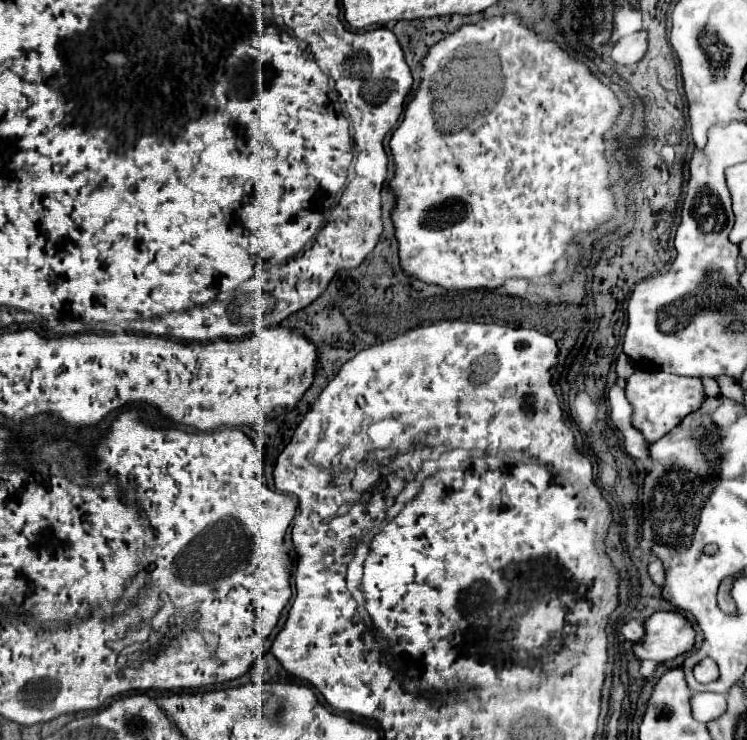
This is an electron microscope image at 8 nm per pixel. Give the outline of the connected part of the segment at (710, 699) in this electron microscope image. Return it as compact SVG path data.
M695 692L691 696L691 708L693 716L701 722L709 722L713 718L719 718L725 712L725 694L711 694L711 692Z

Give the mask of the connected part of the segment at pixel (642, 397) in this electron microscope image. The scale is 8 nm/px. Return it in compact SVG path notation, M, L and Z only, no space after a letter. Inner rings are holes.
M635 370L635 374L627 378L625 392L627 400L633 406L633 426L637 426L645 434L649 444L673 430L677 422L681 422L685 414L697 410L697 406L701 406L705 398L703 384L699 378L667 374L661 370Z

